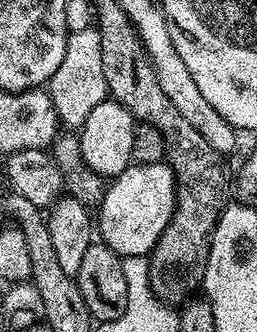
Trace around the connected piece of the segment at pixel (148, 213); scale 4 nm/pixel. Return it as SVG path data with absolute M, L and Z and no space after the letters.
M168 162L133 163L106 186L105 196L95 215L100 242L122 257L148 256L159 241L163 229L167 229L176 205L175 180Z

